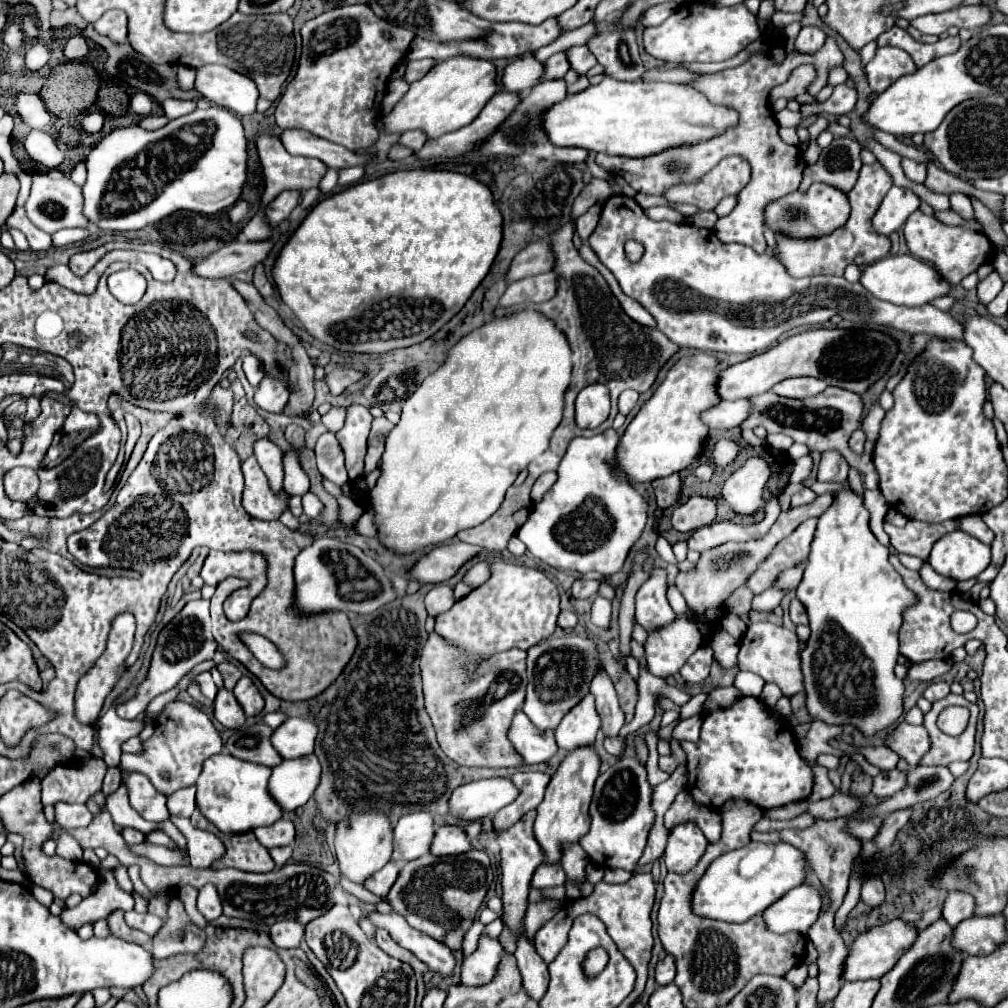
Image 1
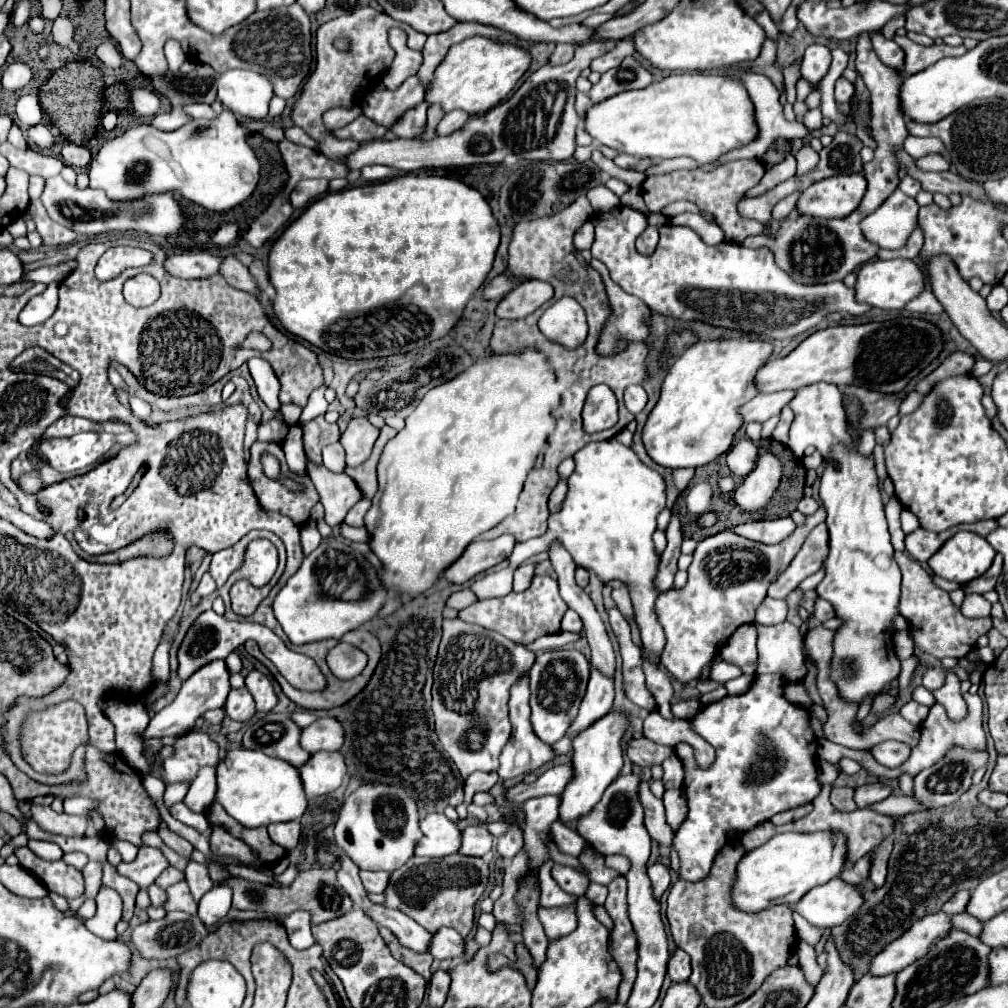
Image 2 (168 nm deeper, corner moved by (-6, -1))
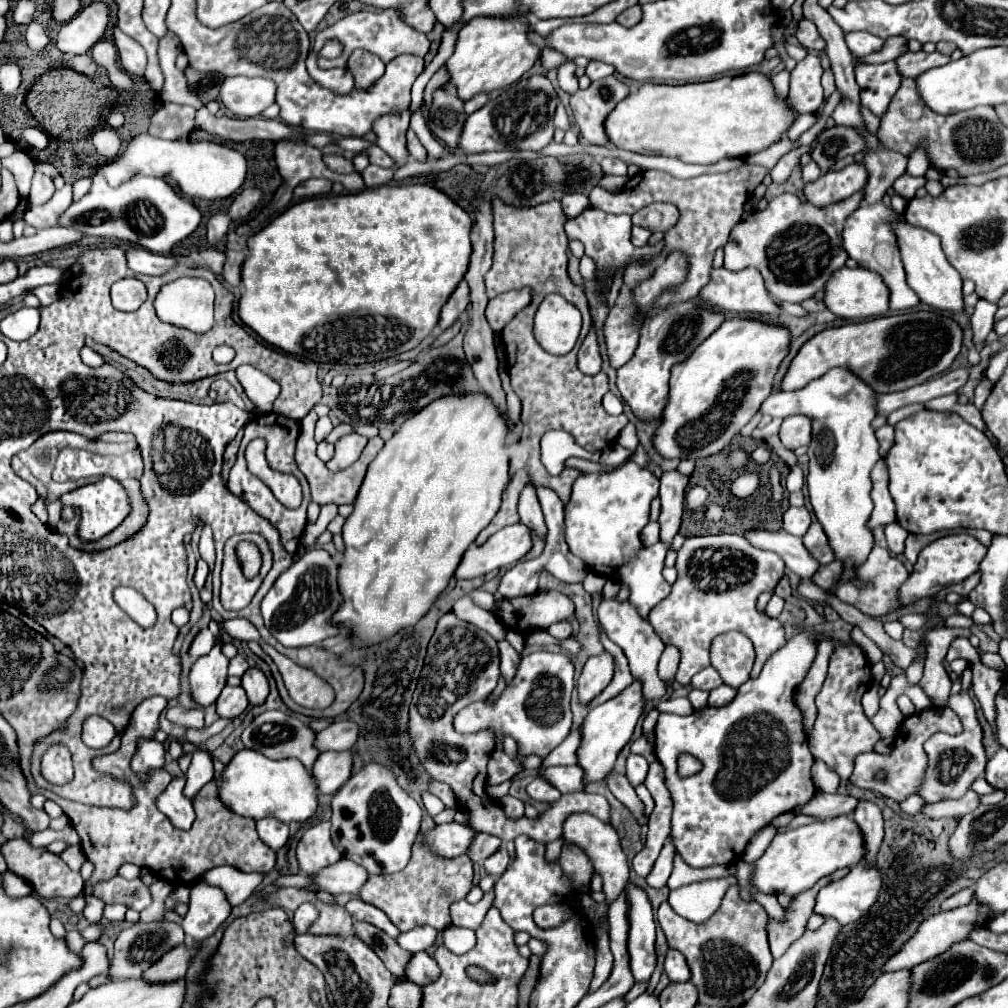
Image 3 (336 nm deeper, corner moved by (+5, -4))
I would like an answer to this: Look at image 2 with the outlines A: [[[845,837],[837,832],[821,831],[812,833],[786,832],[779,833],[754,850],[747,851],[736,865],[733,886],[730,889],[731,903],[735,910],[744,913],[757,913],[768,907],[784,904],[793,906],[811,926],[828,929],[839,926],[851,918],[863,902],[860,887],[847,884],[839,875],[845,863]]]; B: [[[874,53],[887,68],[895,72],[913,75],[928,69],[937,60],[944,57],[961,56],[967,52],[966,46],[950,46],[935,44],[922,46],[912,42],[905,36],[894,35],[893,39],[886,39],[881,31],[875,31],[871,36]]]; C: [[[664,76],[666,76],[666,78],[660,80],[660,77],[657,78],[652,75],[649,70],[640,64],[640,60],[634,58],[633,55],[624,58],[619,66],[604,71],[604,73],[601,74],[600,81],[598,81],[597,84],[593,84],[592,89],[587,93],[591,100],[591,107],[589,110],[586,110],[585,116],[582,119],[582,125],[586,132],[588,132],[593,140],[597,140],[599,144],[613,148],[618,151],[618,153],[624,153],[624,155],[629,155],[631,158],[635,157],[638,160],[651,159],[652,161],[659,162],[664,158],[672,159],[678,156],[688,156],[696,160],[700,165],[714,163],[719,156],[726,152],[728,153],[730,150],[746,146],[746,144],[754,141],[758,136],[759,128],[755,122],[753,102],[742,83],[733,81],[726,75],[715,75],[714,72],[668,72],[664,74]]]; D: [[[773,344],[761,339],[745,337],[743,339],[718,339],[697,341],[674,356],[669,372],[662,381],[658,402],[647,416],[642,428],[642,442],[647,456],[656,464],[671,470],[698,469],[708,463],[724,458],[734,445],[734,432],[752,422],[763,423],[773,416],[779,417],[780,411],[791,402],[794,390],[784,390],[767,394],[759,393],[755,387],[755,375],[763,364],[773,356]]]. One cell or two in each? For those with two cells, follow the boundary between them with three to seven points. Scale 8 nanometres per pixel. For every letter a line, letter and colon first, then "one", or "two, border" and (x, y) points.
A: two, border (838, 877), (812, 887), (794, 906)
B: two, border (893, 38), (893, 41), (903, 51), (903, 73)
C: two, border (656, 77), (644, 87), (623, 89), (591, 105)
D: two, border (758, 393), (753, 395), (738, 409), (743, 425)

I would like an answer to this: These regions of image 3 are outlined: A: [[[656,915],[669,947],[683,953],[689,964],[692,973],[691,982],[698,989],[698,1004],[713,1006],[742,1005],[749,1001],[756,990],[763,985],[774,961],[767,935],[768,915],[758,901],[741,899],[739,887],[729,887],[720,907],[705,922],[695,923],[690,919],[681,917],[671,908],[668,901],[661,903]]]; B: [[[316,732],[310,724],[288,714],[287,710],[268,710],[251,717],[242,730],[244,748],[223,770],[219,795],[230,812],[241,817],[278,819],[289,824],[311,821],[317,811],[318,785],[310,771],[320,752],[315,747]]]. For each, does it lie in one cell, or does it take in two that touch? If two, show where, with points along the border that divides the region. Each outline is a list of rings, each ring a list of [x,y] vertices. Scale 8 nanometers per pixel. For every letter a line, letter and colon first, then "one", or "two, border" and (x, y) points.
A: one
B: two, border (244, 748), (252, 748), (275, 759), (296, 758), (309, 770)

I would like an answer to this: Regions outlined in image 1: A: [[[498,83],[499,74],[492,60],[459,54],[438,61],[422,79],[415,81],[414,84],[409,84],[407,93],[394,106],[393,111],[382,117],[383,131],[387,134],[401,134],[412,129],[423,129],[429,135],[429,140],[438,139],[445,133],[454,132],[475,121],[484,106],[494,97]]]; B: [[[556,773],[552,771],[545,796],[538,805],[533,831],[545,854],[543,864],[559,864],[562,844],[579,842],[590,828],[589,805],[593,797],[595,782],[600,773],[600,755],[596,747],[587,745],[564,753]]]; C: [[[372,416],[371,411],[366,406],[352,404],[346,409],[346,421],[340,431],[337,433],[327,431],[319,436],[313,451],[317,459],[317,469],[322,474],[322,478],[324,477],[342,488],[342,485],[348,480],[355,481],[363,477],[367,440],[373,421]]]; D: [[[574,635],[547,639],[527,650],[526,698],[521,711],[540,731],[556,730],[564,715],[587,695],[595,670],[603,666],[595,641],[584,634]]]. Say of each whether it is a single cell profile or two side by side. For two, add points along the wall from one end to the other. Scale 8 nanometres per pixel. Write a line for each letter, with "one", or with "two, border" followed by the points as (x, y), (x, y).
A: one
B: one
C: two, border (335, 433), (334, 436), (344, 455), (344, 465), (349, 479)
D: one

